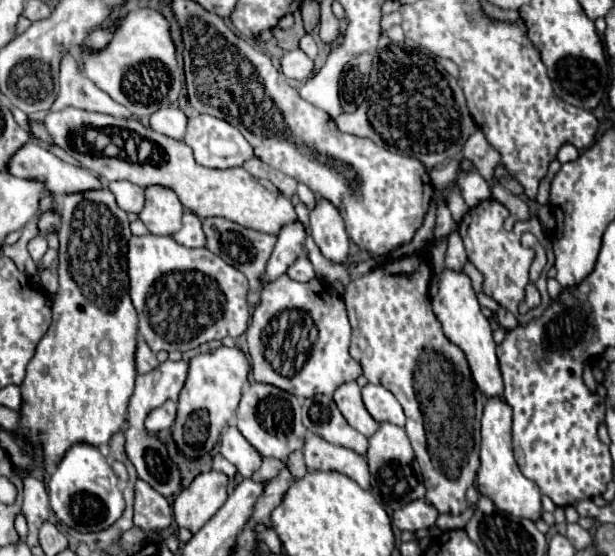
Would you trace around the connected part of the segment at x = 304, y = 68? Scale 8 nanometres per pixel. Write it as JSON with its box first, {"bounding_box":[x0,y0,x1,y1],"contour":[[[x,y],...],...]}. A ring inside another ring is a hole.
{"bounding_box":[282,49,314,81],"contour":[[[300,49],[288,51],[282,57],[282,73],[288,79],[306,81],[308,77],[312,77],[312,71],[314,71],[314,61],[306,53],[302,53]]]}

